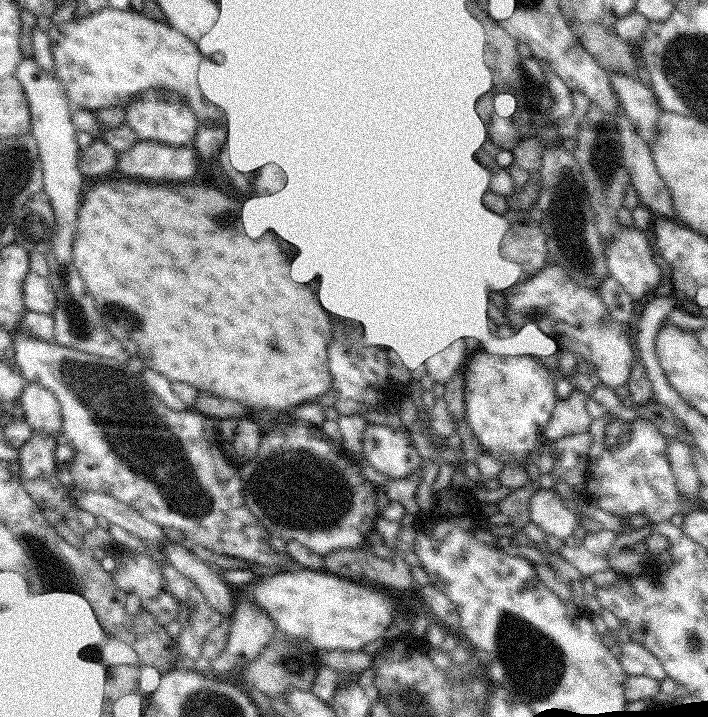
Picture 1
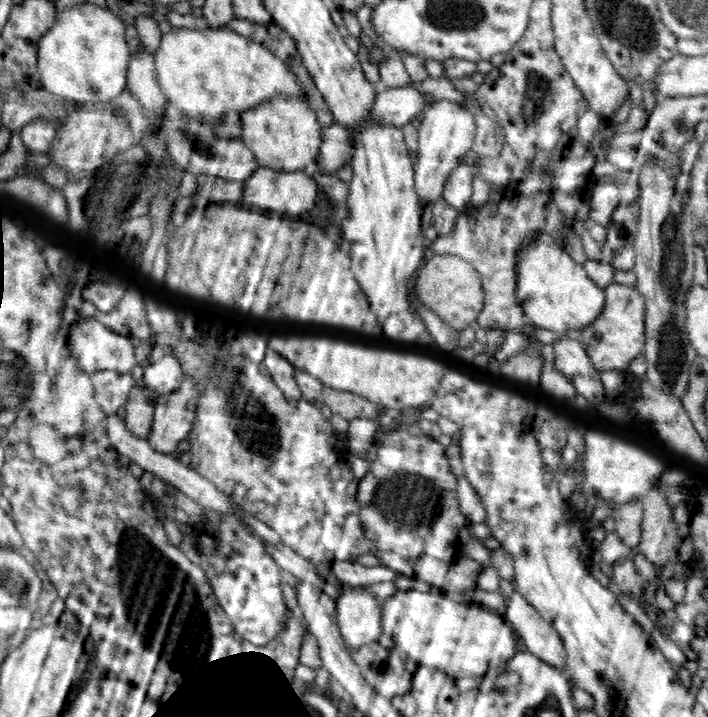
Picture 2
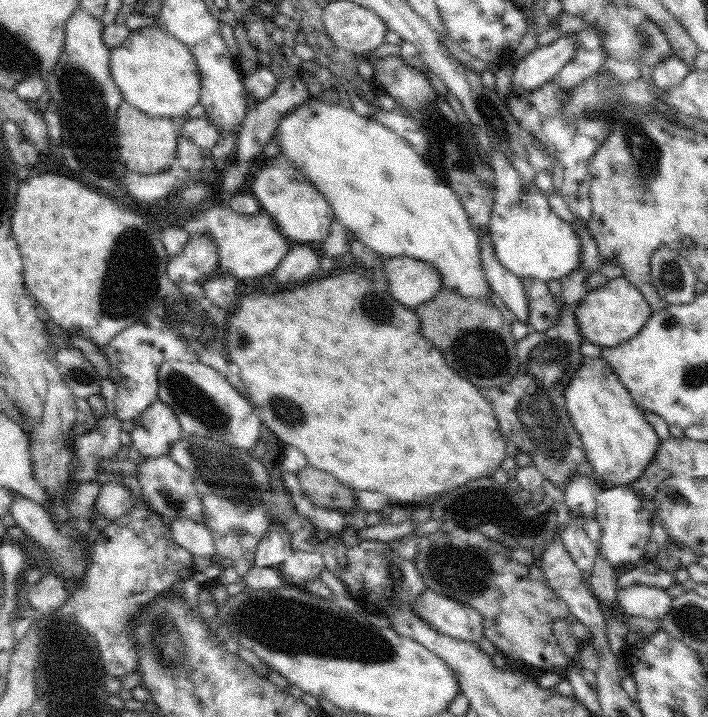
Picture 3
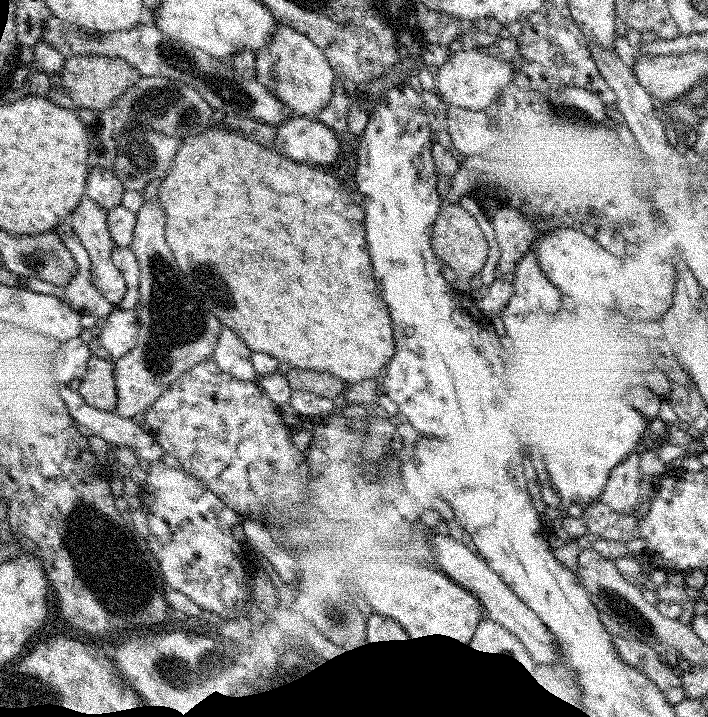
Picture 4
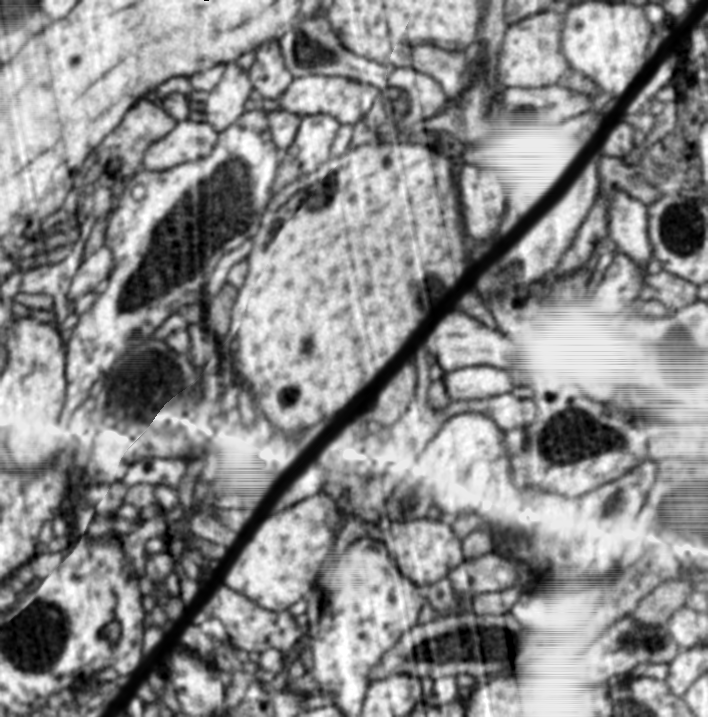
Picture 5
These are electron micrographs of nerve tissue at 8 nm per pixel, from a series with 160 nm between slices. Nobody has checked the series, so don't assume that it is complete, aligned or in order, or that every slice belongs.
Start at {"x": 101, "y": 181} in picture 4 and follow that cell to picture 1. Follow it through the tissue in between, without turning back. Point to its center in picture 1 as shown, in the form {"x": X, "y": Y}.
{"x": 16, "y": 268}

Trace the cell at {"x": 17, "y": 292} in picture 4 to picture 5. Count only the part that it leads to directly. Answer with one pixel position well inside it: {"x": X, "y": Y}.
{"x": 225, "y": 105}

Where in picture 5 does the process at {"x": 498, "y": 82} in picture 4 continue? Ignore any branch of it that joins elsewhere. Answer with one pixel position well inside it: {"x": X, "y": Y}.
{"x": 458, "y": 340}

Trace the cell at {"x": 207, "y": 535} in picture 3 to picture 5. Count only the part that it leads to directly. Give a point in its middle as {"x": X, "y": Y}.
{"x": 189, "y": 141}

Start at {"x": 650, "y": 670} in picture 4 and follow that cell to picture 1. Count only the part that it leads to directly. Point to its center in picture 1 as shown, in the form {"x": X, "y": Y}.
{"x": 636, "y": 660}

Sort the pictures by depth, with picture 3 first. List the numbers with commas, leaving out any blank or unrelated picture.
3, 5, 1, 2, 4

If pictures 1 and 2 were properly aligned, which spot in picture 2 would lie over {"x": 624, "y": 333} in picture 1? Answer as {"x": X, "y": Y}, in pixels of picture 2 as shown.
{"x": 704, "y": 421}

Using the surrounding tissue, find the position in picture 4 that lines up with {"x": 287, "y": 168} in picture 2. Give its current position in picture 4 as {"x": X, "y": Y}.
{"x": 299, "y": 119}

